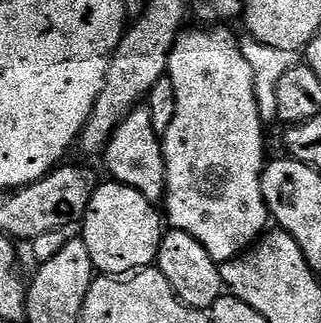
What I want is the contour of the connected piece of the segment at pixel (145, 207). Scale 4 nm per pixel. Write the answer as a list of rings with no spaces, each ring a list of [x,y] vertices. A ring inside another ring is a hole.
[[[113,179],[99,184],[98,190],[92,195],[90,206],[86,208],[86,216],[81,218],[82,233],[80,239],[88,243],[88,255],[92,255],[92,263],[99,274],[121,278],[123,275],[133,275],[143,269],[149,269],[157,262],[160,243],[164,232],[164,217],[156,210],[155,202],[144,199],[140,191],[127,185],[121,185]]]

